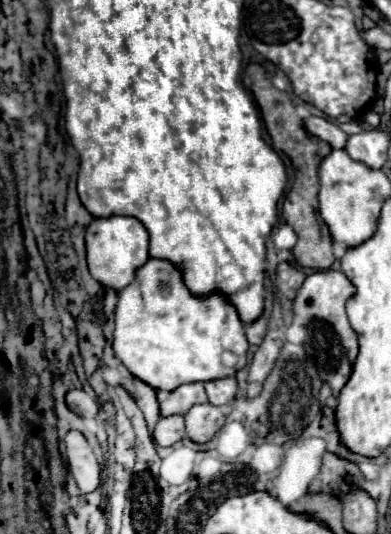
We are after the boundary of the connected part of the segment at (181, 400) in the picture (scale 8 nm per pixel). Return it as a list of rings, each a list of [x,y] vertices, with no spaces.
[[[194,382],[194,384],[182,384],[170,392],[160,390],[158,402],[160,402],[160,414],[170,416],[170,414],[186,414],[194,404],[204,404],[208,402],[208,398],[204,384]]]

